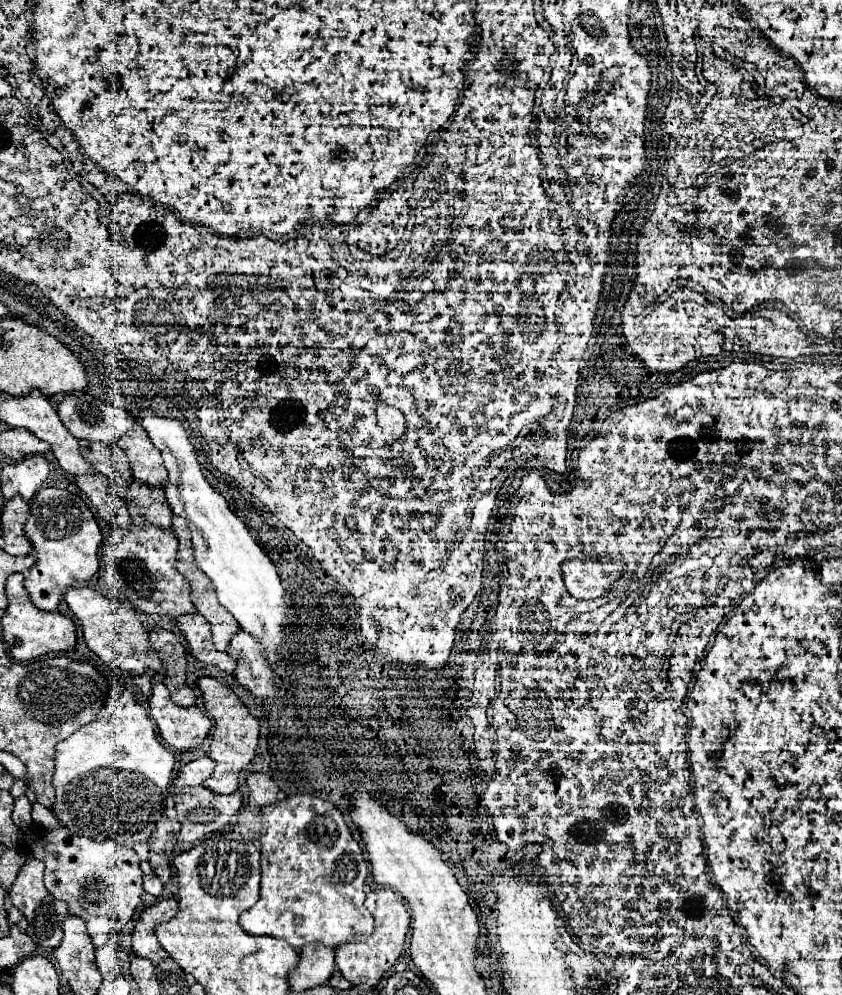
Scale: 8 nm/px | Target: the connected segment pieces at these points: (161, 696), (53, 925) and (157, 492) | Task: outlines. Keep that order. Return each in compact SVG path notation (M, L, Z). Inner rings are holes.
M162 682L152 684L148 708L152 720L160 730L160 736L176 750L198 748L210 734L210 718L206 718L198 706L176 706Z
M28 860L12 890L10 890L10 900L12 904L24 914L24 918L28 920L28 930L26 934L34 940L36 946L42 946L42 948L56 948L62 940L62 922L68 914L68 908L66 908L66 902L62 900L54 900L48 892L46 892L46 886L44 886L44 868L42 868L42 862L40 860Z
M132 480L128 484L126 504L128 504L130 516L138 516L138 518L146 516L150 522L158 524L160 528L172 530L172 524L170 524L172 512L160 488L152 488L142 480Z

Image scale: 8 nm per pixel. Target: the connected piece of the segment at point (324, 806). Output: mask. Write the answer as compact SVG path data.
M296 794L262 808L268 830L260 838L260 900L240 914L240 926L252 936L272 936L286 940L294 950L308 942L322 942L338 948L346 942L364 942L374 930L374 918L364 908L364 884L368 864L362 858L360 844L352 838L342 812L326 800L310 794Z

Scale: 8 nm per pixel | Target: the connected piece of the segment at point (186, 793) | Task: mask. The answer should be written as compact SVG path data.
M200 756L200 758L188 762L180 770L178 778L174 780L174 802L176 802L176 810L178 810L178 822L182 824L180 832L176 834L178 842L198 844L198 842L206 840L210 834L222 830L242 806L240 794L228 794L228 796L212 794L208 788L202 786L202 782L208 778L208 774L212 770L214 770L214 762L208 756Z

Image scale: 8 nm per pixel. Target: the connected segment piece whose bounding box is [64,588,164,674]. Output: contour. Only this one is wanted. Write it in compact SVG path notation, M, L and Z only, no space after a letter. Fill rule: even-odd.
M68 588L64 598L72 614L80 620L84 642L109 668L128 670L132 674L142 674L146 668L164 672L164 666L156 664L156 652L150 650L148 632L138 620L134 608L118 604L92 588Z

